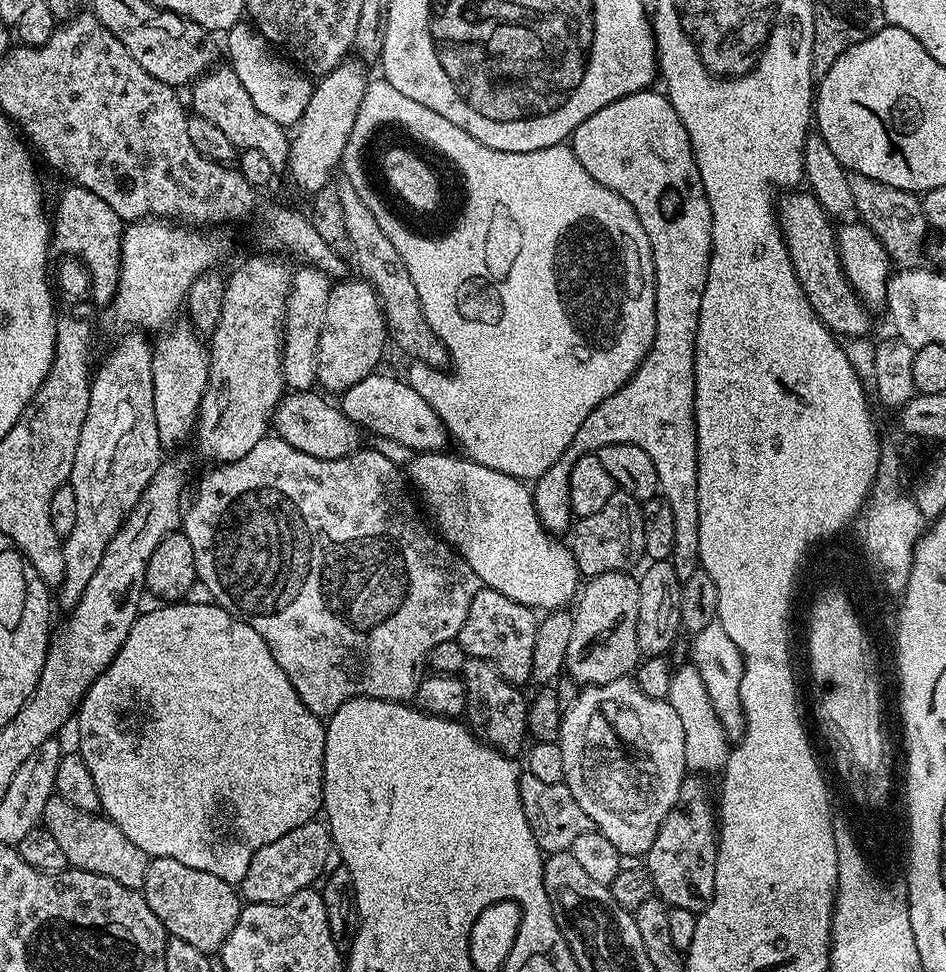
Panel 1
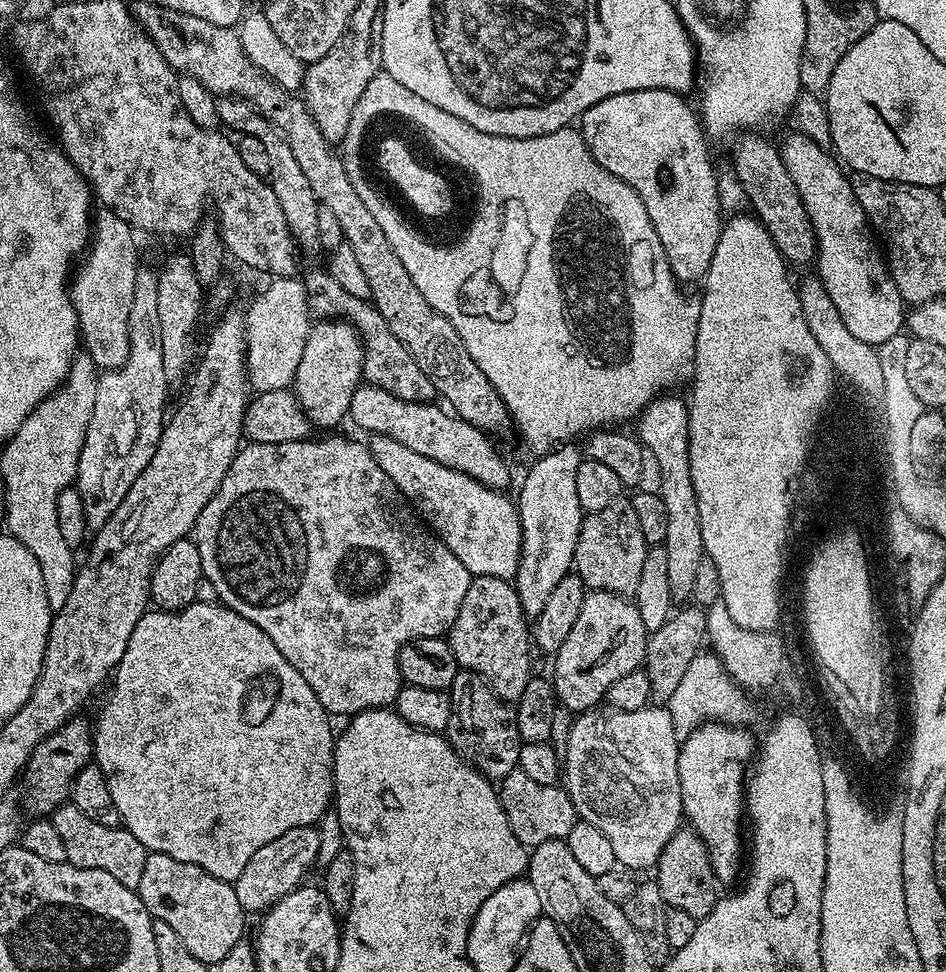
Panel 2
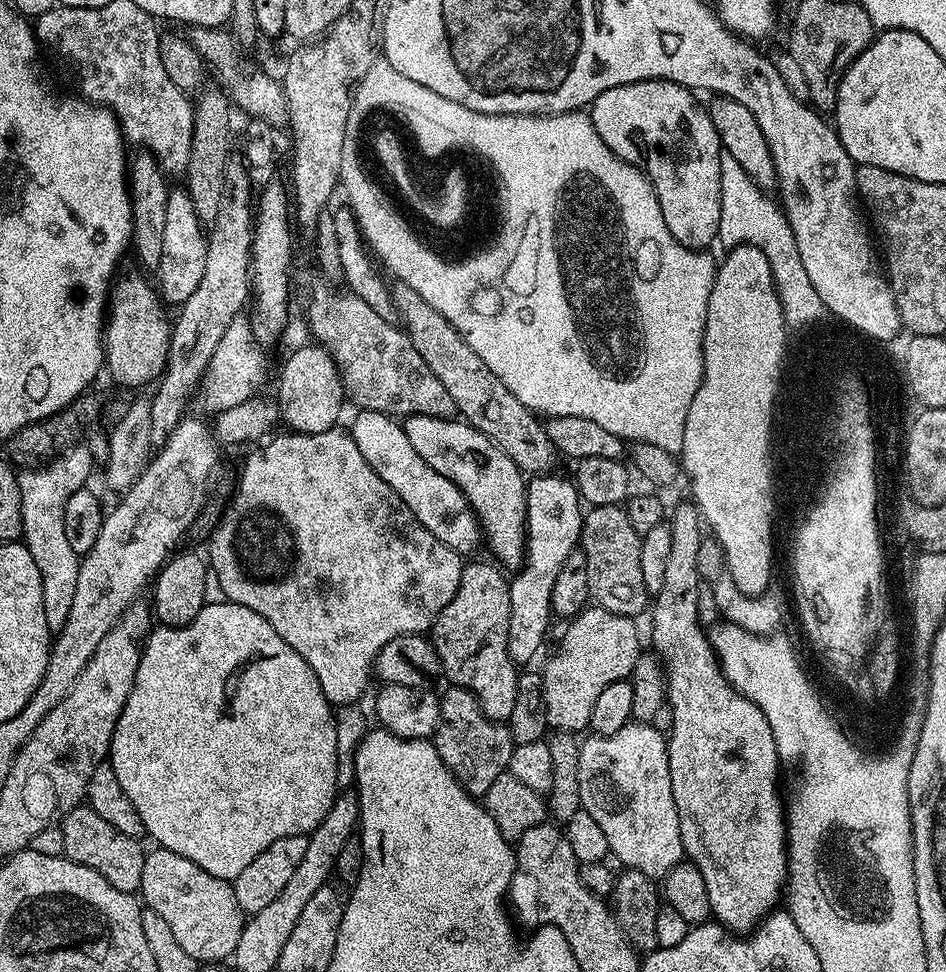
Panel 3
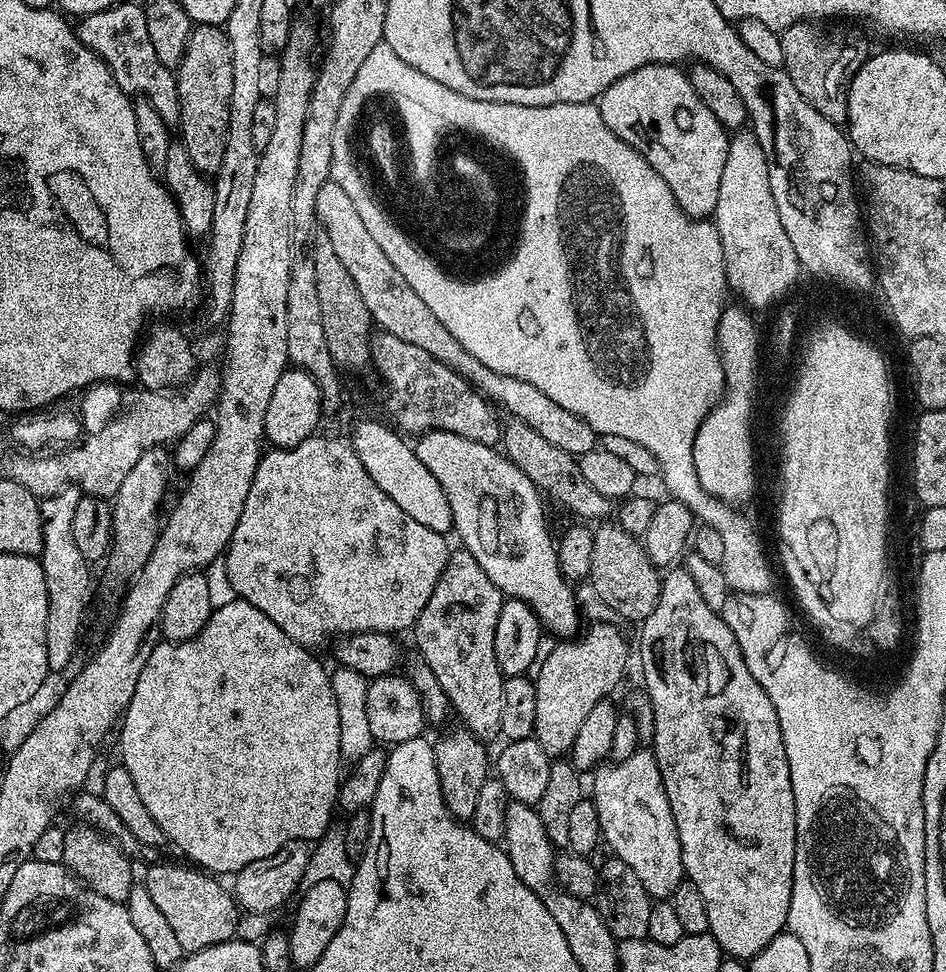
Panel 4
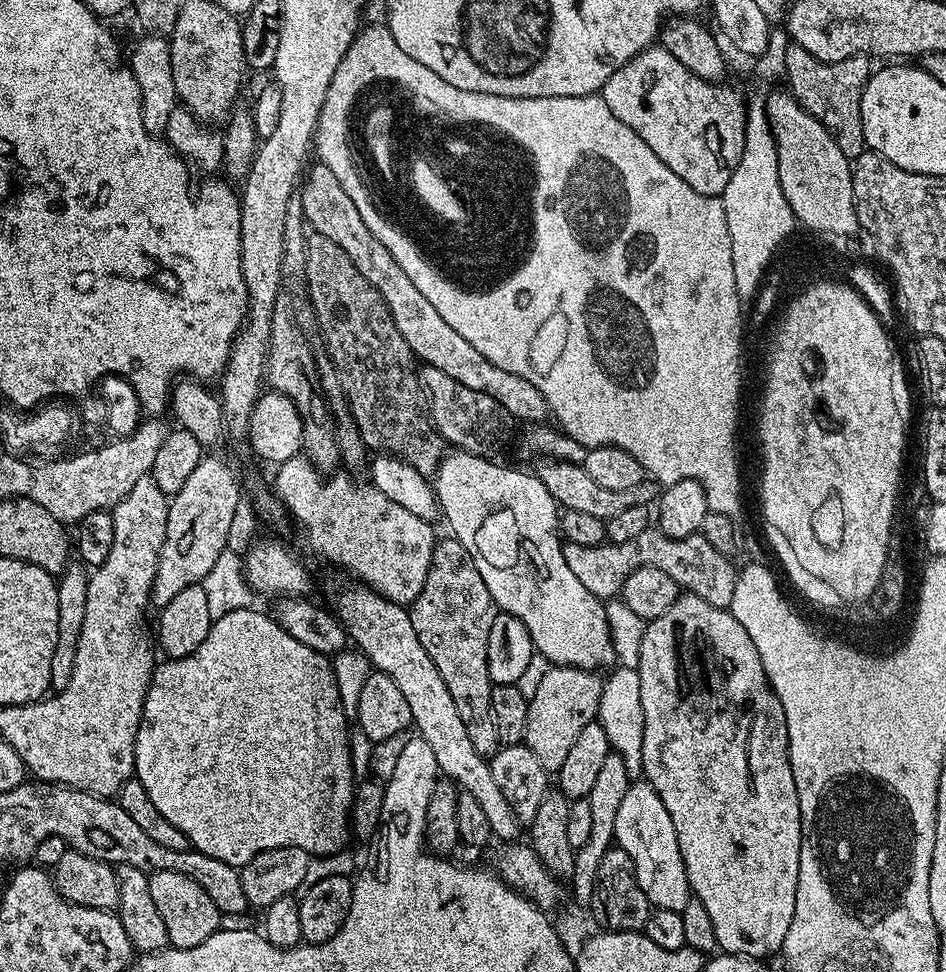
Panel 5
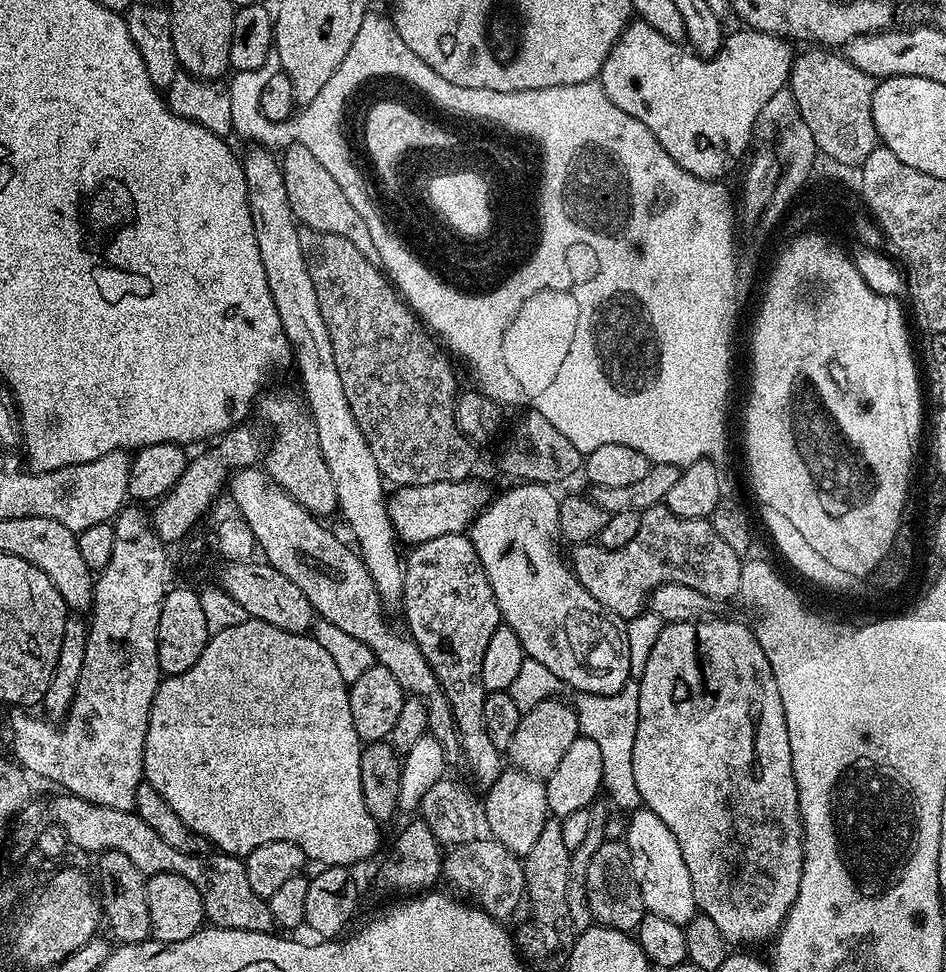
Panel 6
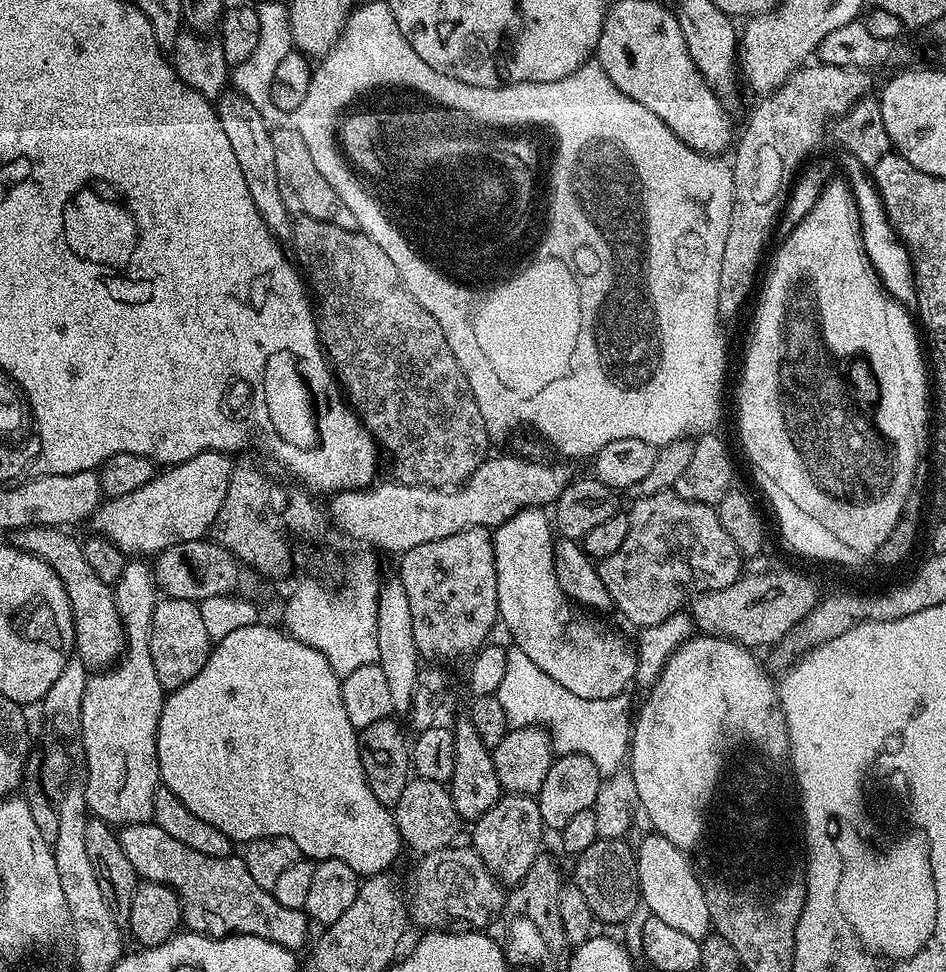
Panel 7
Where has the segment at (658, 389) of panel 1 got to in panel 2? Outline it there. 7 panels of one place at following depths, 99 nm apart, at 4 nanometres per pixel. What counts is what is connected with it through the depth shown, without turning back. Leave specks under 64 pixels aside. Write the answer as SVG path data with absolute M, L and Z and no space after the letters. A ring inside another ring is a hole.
M665 88L614 94L614 98L602 98L602 102L584 112L578 121L578 131L592 151L592 157L610 170L610 174L622 178L622 182L630 185L638 198L642 198L642 206L646 206L646 214L650 214L650 222L654 222L654 230L658 230L658 238L677 281L700 282L708 272L710 258L714 258L718 246L722 209L716 181L718 168L712 165L709 137L697 109L684 100L687 99L681 93L668 92ZM661 394L651 400L640 412L634 424L634 432L645 449L656 459L656 468L660 471L658 491L666 506L667 529L662 547L666 550L669 564L670 594L673 601L684 602L694 590L694 578L698 575L698 566L706 558L702 542L702 518L698 518L698 494L694 494L694 478L690 478L690 450L688 449L688 406L676 394ZM565 442L550 452L537 455L536 461L528 468L524 481L520 484L520 497L515 497L516 512L520 516L522 542L520 543L520 562L516 567L514 583L518 602L522 602L524 615L535 618L542 614L542 606L550 599L550 590L562 582L564 576L573 571L574 546L578 546L578 534L586 513L578 502L578 489L575 484L582 452L575 448L575 443Z

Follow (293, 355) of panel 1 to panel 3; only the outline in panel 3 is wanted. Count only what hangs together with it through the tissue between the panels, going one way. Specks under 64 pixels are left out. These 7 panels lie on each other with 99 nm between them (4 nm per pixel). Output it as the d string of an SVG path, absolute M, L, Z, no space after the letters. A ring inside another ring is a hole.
M243 315L236 316L230 322L230 330L222 334L218 341L218 350L214 350L214 358L206 366L204 376L198 385L200 404L209 414L225 412L230 406L238 406L238 402L246 402L251 396L261 391L260 383L268 376L268 360L264 357L265 349L252 337L249 321Z

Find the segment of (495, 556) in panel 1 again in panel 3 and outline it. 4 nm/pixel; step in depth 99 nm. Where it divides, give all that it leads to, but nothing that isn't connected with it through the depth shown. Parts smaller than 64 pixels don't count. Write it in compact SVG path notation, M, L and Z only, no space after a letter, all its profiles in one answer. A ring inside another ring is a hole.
M360 410L355 414L356 421L350 427L352 441L358 446L362 458L370 462L370 470L374 470L374 474L378 474L378 478L382 478L382 482L386 482L386 486L390 486L390 490L394 490L394 494L410 506L414 518L418 518L418 522L422 522L422 526L426 526L438 542L456 552L467 554L476 543L479 545L482 540L480 522L468 505L468 499L458 486L454 486L454 482L450 482L450 478L442 478L434 466L426 466L426 462L418 458L414 446L410 446L410 438L404 432L403 423L381 412Z

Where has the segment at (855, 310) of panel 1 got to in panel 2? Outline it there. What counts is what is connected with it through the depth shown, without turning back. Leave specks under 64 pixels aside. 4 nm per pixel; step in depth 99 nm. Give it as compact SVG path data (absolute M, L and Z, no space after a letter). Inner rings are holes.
M764 134L741 135L744 137L732 148L731 171L736 173L745 201L750 208L752 204L751 211L764 225L785 261L792 266L811 265L816 258L816 231L810 222L810 214L806 214L806 206L802 206L798 186L794 186L789 172L786 171L779 147L760 135Z

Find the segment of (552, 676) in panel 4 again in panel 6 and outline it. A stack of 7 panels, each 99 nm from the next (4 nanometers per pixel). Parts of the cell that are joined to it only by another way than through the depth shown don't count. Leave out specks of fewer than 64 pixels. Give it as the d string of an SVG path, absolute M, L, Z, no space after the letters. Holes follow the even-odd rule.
M560 698L543 700L521 715L518 730L514 730L514 738L510 738L510 746L506 750L506 760L511 767L543 781L554 774L554 769L558 762L562 762L570 742L581 735L575 707L571 703L563 704L562 701Z

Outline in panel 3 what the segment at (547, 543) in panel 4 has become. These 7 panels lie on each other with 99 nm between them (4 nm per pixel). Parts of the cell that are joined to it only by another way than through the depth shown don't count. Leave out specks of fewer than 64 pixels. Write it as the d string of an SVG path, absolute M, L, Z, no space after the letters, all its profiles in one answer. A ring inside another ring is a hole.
M410 416L403 421L410 446L426 462L434 466L442 478L450 478L462 490L468 505L480 522L483 543L492 551L491 559L505 569L519 569L526 555L526 487L525 473L521 472L486 434L460 418L443 420L429 416Z

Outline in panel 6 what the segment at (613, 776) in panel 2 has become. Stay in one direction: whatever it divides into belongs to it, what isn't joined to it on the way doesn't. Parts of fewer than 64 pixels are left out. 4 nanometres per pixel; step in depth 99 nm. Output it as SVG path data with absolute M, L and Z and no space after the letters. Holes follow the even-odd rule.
M641 806L627 817L628 836L626 843L632 851L632 872L642 894L645 909L658 918L666 918L681 926L691 922L698 914L694 902L694 886L690 882L690 870L686 870L686 861L682 859L682 850L678 850L678 838L670 834L670 826L658 818L649 808Z

